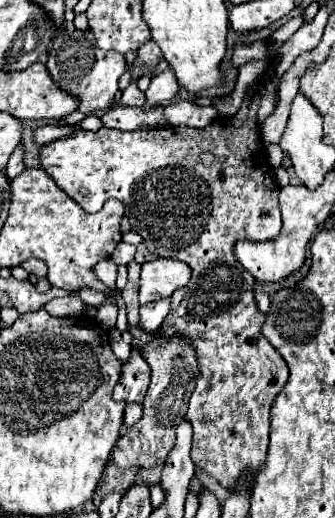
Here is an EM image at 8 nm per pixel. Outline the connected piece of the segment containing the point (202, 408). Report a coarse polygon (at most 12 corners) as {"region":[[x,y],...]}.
{"region":[[257,110],[77,132],[41,166],[193,276],[165,334],[201,376],[191,460],[257,474],[289,378],[237,240],[281,230]]}

